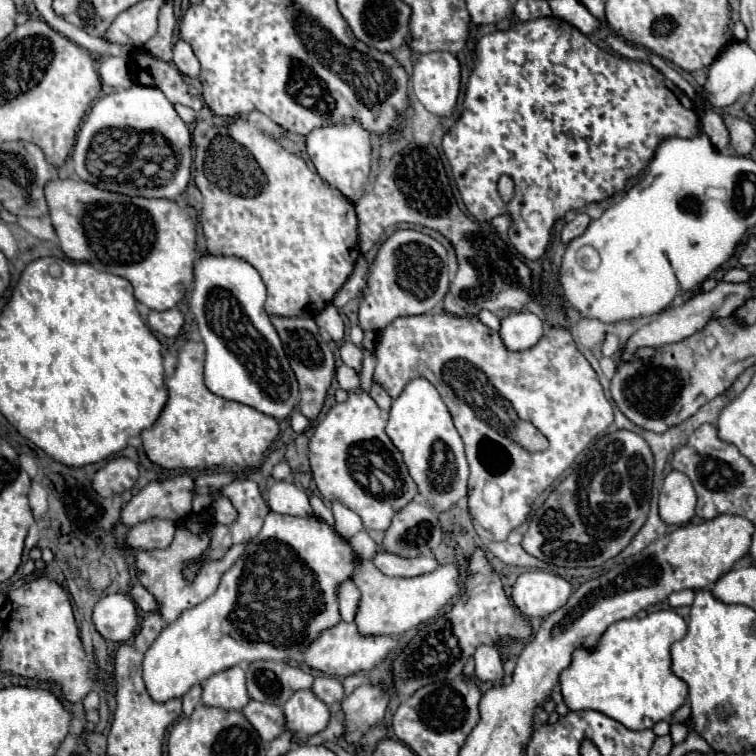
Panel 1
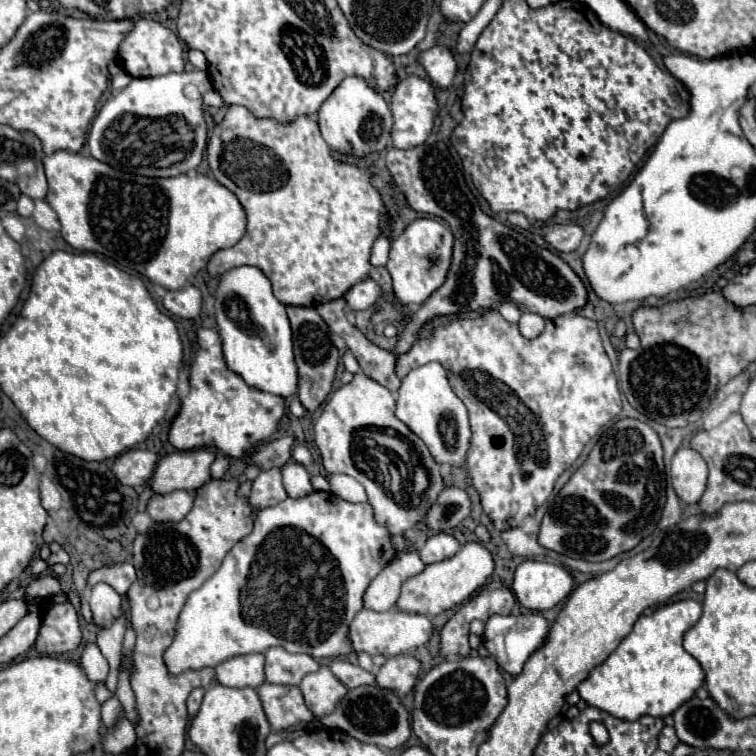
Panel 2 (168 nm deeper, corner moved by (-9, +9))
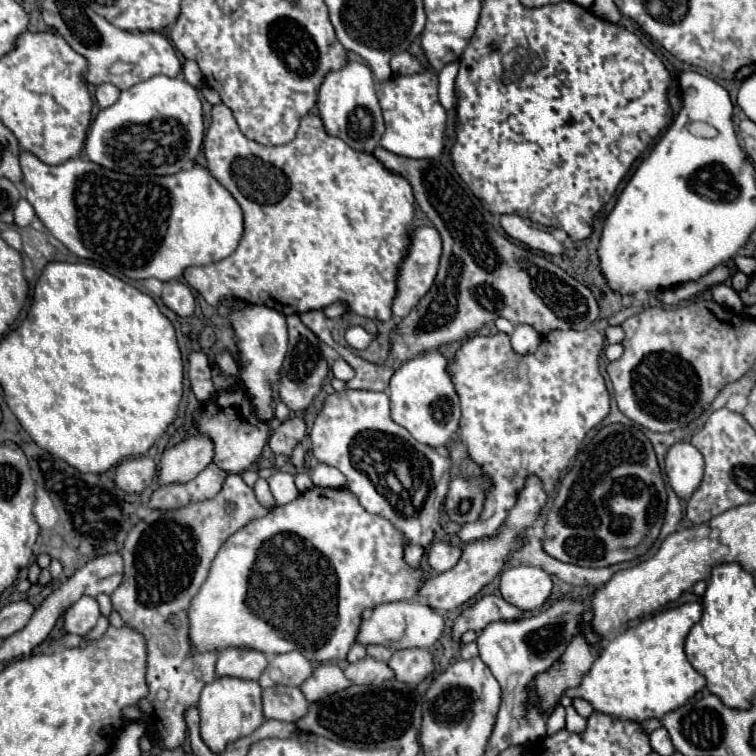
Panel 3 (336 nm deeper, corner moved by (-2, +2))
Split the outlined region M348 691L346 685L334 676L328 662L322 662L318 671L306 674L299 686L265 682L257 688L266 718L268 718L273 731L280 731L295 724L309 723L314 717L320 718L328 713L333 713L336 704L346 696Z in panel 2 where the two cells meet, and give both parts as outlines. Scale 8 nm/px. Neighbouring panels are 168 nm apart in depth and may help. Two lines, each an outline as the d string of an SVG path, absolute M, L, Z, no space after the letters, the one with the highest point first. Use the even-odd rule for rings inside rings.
M322 662L318 671L306 674L299 688L305 699L306 707L316 718L333 713L336 704L349 691L346 685L334 676L328 662Z
M265 682L257 688L257 693L273 731L309 723L314 719L314 714L306 707L299 686Z

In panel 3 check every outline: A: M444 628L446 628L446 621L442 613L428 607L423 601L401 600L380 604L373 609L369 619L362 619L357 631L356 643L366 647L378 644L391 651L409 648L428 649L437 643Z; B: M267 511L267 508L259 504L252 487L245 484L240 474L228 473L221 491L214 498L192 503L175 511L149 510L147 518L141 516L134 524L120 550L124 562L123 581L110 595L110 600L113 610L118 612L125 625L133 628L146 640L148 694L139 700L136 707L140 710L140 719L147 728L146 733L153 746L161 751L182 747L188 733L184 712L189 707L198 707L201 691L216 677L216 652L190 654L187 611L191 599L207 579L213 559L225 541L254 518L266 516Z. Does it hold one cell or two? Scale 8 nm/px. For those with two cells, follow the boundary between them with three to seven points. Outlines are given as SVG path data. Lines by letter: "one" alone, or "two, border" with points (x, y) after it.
A: one
B: one

